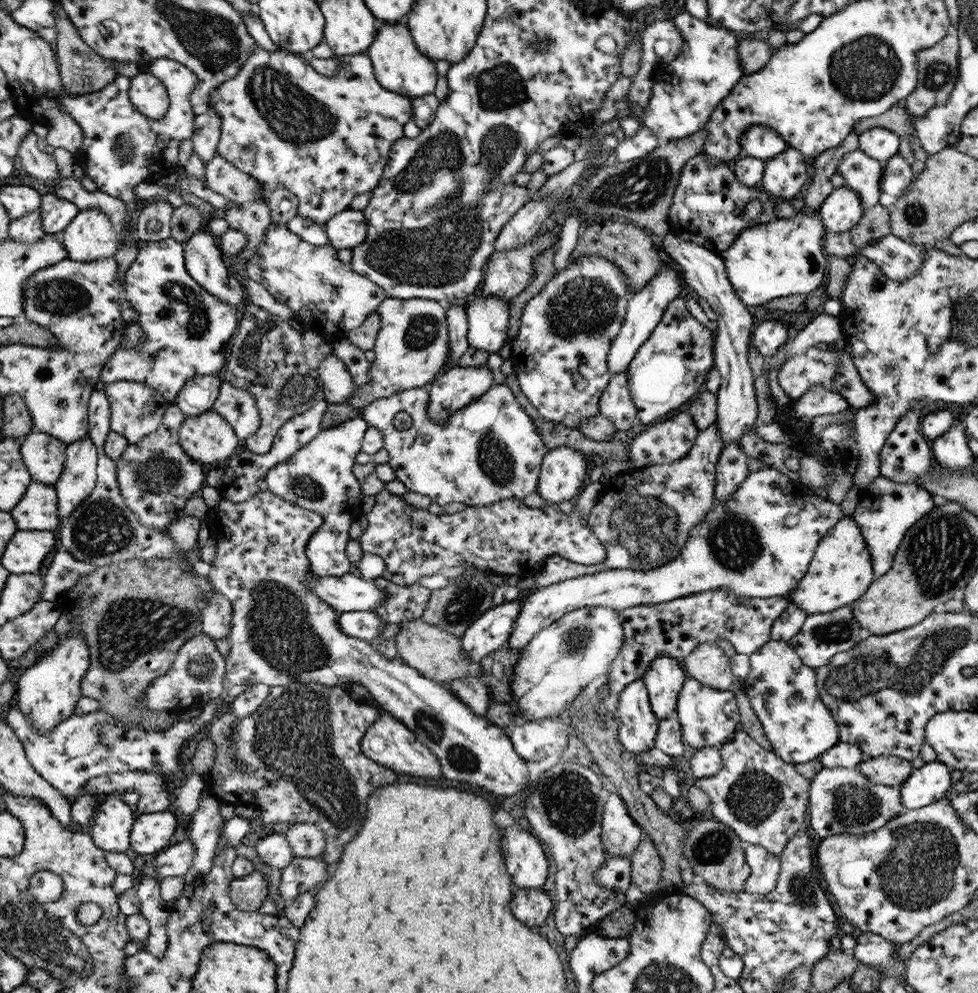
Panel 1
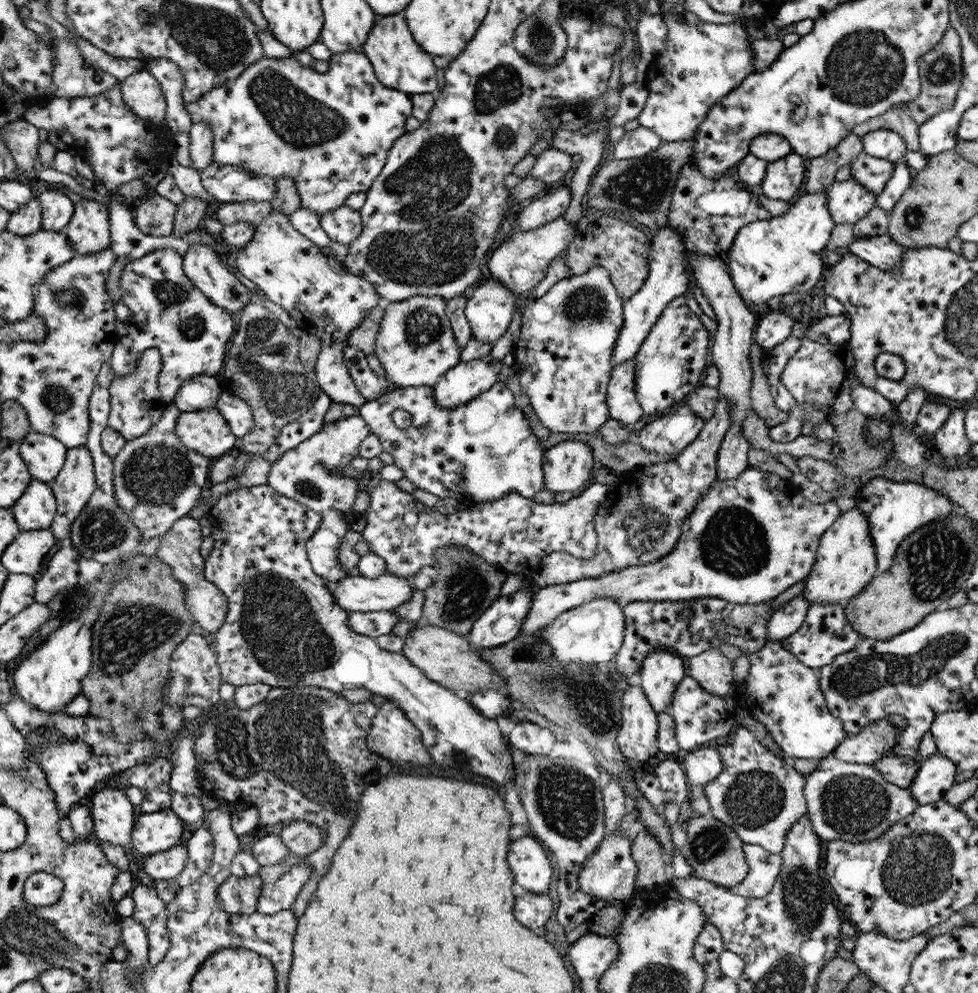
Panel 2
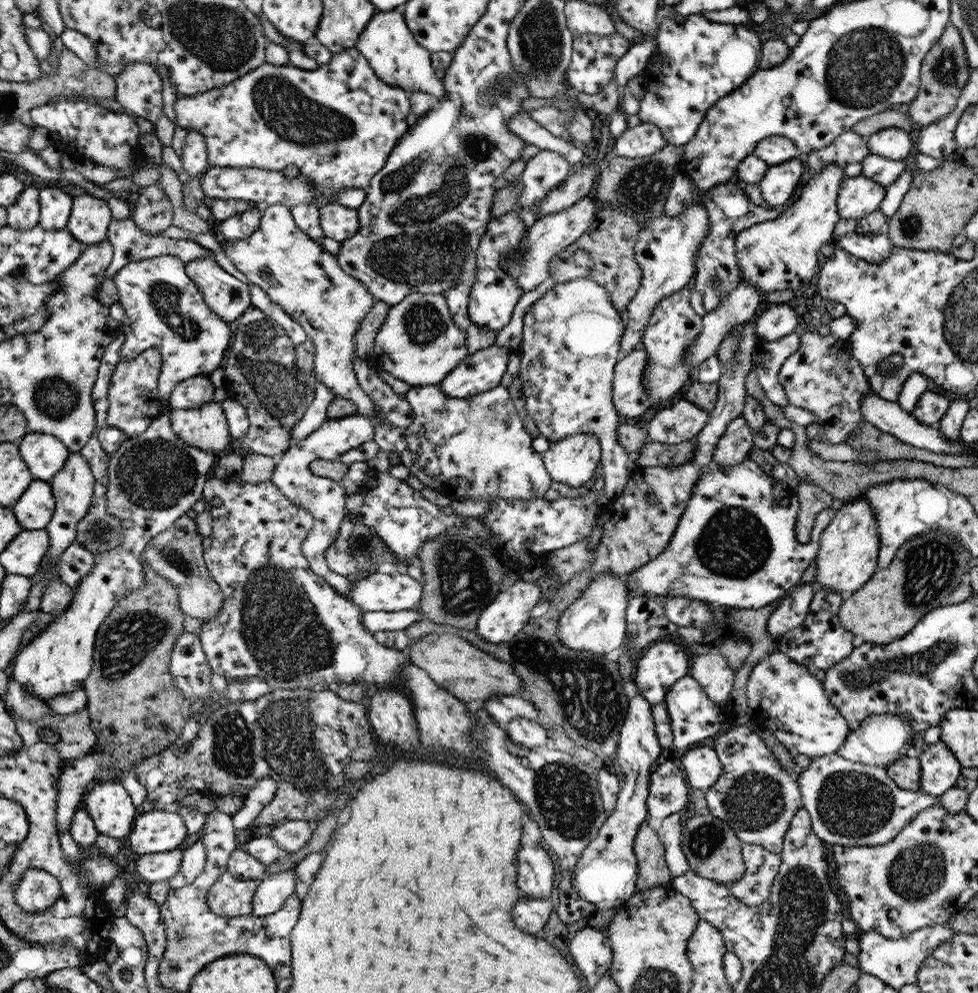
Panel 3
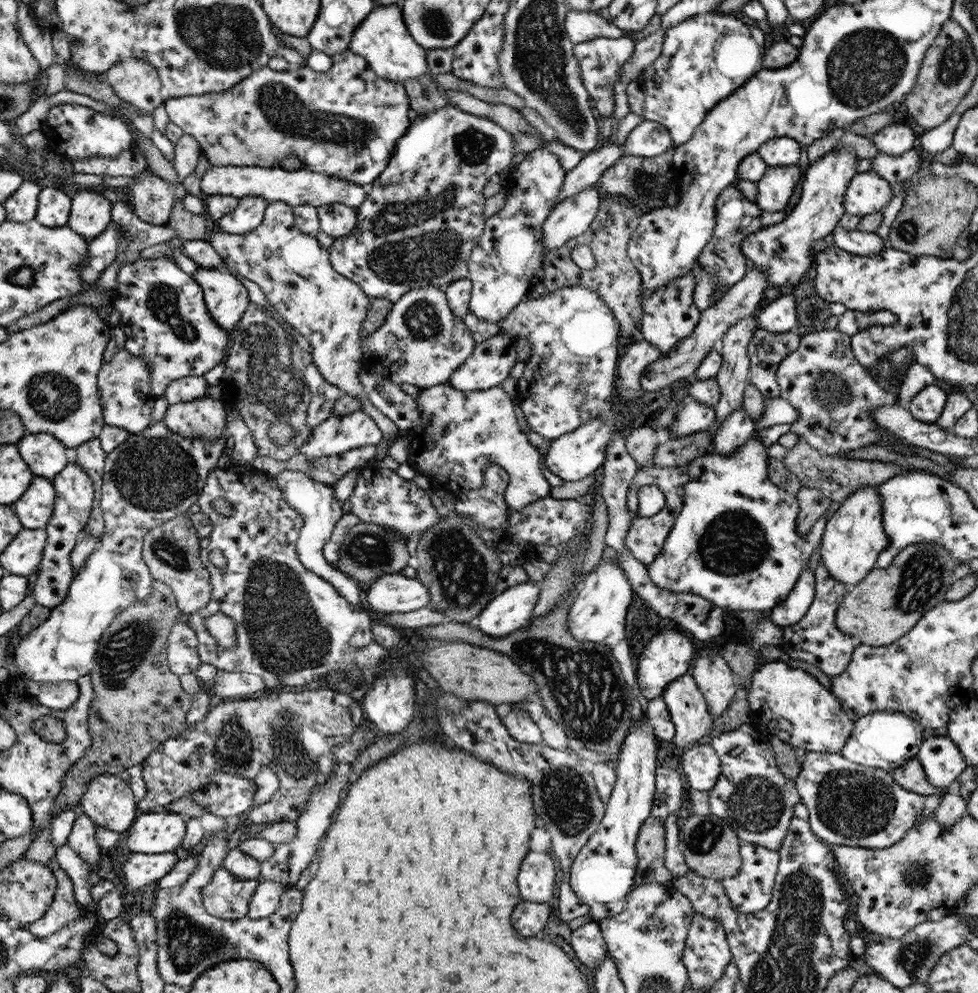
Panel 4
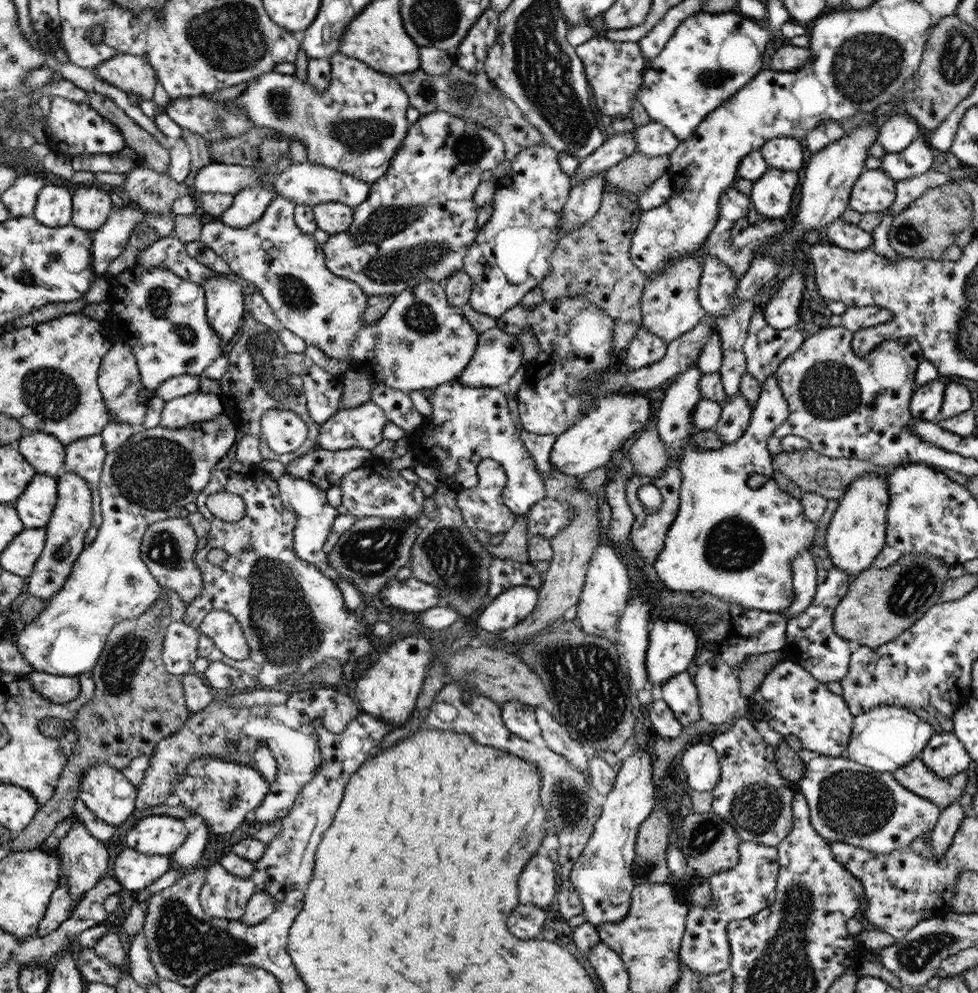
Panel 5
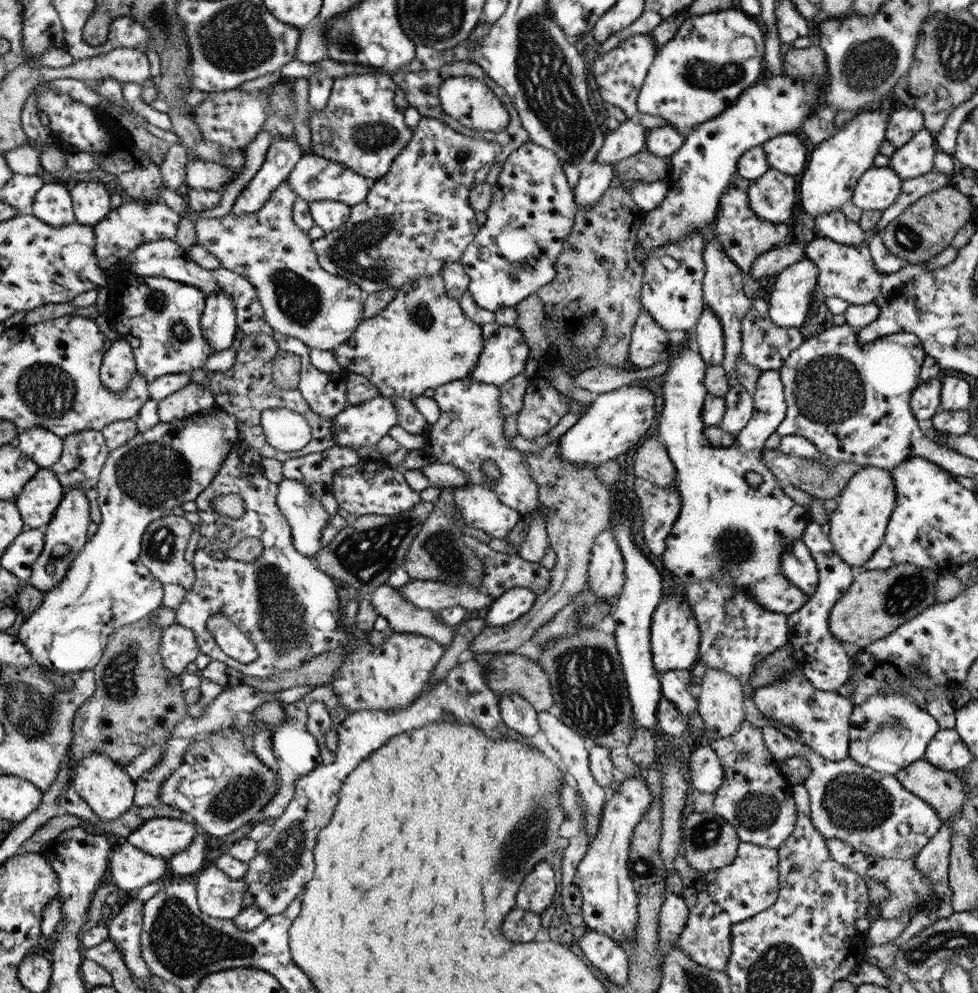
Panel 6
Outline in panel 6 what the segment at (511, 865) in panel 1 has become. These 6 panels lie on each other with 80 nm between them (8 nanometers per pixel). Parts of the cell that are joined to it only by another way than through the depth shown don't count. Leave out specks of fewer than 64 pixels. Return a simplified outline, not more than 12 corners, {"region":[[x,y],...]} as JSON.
{"region":[[542,861],[526,876],[518,908],[546,911],[556,894],[554,872]]}

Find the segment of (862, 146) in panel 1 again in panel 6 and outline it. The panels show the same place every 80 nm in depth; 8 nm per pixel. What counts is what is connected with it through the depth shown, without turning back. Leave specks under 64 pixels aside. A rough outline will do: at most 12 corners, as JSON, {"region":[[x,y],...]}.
{"region":[[902,106],[891,112],[885,142],[902,148],[923,125],[923,114]]}

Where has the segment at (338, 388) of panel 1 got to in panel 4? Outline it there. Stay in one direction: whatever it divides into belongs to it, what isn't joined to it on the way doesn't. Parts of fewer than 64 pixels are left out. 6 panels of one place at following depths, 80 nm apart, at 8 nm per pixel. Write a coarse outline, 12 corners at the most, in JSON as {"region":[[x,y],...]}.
{"region":[[270,203],[246,234],[209,226],[225,264],[308,340],[324,380],[399,428],[359,376],[372,298]]}

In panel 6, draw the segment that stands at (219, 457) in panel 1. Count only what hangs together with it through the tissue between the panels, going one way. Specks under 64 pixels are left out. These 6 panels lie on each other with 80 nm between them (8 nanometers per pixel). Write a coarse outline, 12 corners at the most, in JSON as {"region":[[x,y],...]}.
{"region":[[191,382],[159,401],[159,422],[214,408],[213,392]]}

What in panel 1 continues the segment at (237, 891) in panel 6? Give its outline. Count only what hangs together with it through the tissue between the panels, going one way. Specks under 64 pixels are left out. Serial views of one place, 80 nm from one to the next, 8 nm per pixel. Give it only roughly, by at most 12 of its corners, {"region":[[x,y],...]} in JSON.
{"region":[[254,870],[229,884],[238,910],[258,911],[269,898],[264,874]]}

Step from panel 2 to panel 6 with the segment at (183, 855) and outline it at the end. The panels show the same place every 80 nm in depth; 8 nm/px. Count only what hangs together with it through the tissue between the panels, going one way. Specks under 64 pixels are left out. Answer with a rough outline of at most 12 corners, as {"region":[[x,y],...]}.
{"region":[[128,842],[109,861],[107,877],[134,890],[168,874],[168,860]]}

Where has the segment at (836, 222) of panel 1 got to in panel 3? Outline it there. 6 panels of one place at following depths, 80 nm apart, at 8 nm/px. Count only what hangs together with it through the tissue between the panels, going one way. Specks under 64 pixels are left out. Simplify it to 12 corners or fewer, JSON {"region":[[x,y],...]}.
{"region":[[861,175],[847,178],[836,200],[840,219],[879,210],[886,187]]}

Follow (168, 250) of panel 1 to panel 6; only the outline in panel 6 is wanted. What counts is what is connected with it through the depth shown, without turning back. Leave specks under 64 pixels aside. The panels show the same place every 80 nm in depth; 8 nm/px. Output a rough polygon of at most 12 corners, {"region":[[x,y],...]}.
{"region":[[126,267],[114,316],[137,372],[203,368],[202,289]]}

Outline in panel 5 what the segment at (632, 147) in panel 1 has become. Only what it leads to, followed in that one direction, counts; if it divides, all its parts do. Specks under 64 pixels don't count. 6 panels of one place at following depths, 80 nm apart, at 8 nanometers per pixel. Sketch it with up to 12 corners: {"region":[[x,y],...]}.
{"region":[[659,122],[635,127],[636,152],[669,155],[680,143]]}

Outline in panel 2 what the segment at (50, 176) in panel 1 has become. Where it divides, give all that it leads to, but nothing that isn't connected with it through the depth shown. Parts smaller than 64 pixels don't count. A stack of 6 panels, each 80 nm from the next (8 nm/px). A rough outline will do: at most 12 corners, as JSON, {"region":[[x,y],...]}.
{"region":[[22,119],[1,135],[18,169],[31,175],[40,129]]}

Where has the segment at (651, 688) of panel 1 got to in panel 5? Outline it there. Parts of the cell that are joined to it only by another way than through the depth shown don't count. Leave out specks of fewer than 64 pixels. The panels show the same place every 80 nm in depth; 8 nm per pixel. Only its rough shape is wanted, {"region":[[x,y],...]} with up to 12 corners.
{"region":[[656,619],[646,649],[648,679],[659,691],[698,650],[696,631]]}

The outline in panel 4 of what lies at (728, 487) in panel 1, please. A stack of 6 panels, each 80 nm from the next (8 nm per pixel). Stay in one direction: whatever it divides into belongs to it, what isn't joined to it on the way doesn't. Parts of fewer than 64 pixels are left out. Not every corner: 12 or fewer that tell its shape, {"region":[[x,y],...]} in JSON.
{"region":[[742,406],[717,428],[711,453],[738,451],[750,440],[755,422]]}

